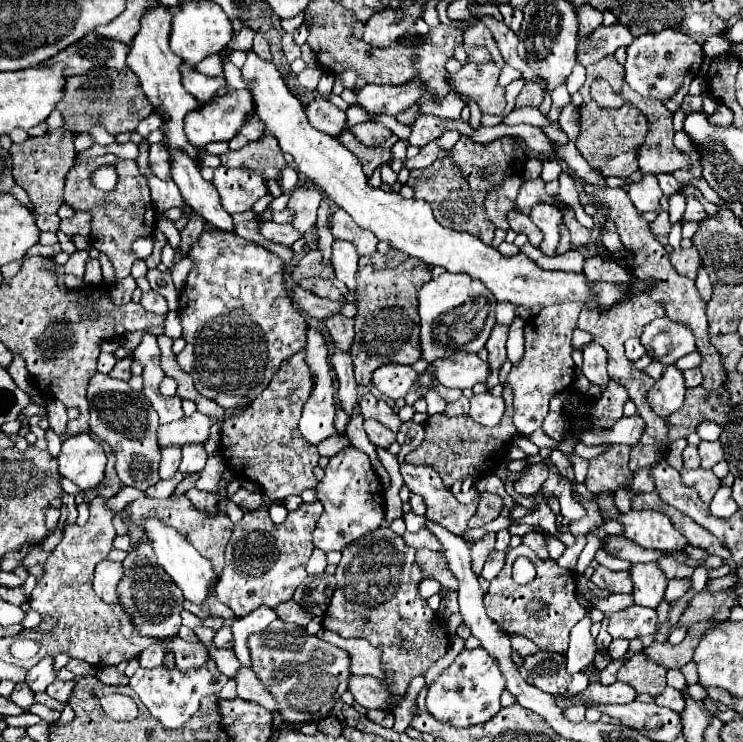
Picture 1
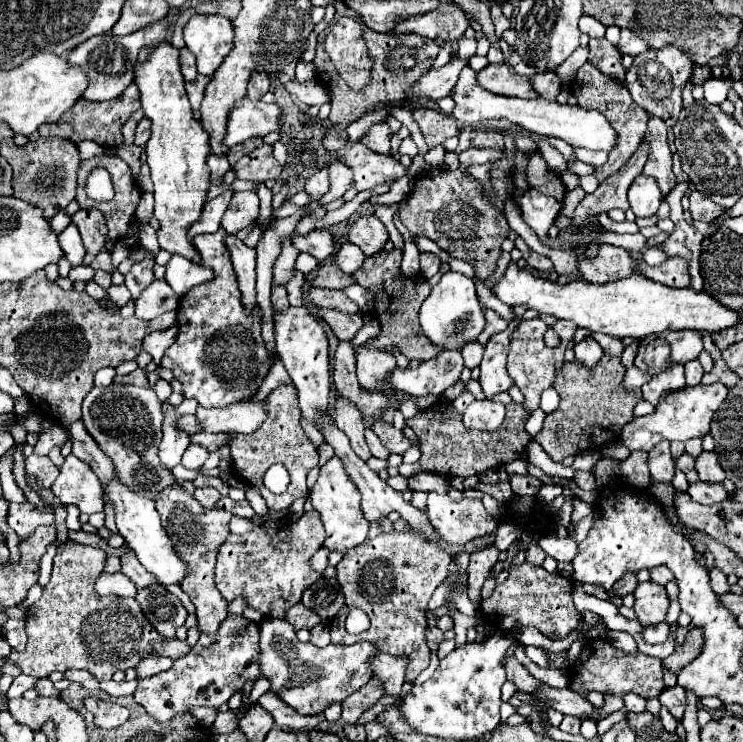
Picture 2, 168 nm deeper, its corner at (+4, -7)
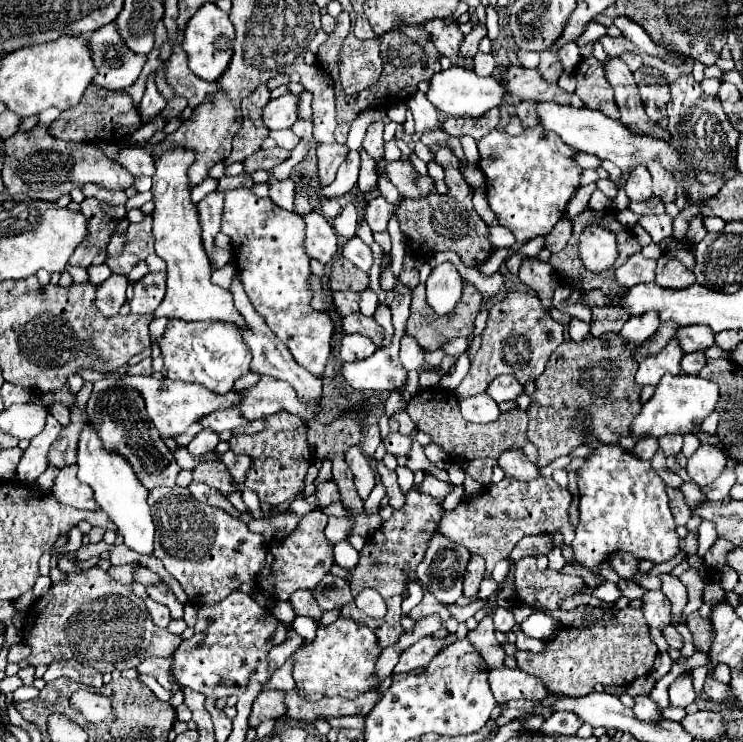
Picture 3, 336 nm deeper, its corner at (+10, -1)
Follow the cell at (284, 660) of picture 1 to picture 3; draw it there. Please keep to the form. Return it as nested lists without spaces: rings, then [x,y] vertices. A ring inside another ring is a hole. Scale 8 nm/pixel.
[[[339,617],[331,625],[319,625],[317,637],[307,647],[295,651],[295,683],[297,689],[305,689],[307,693],[321,693],[327,697],[339,695],[345,699],[355,699],[361,693],[377,689],[379,683],[375,679],[375,663],[381,655],[375,633],[353,619]]]

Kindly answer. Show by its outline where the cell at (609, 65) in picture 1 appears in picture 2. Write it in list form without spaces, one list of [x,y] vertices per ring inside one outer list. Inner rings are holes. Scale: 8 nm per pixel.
[[[585,63],[575,77],[575,83],[571,83],[571,93],[577,97],[577,103],[581,107],[587,109],[599,109],[603,111],[603,115],[607,115],[607,119],[611,119],[611,125],[615,127],[617,135],[619,135],[619,143],[615,143],[615,147],[609,151],[609,159],[605,165],[595,167],[595,179],[599,183],[603,183],[605,179],[609,179],[615,171],[619,171],[623,167],[623,163],[627,163],[627,159],[639,149],[639,143],[645,137],[647,131],[647,111],[641,109],[639,105],[635,105],[635,101],[631,99],[629,91],[625,89],[625,85],[615,83],[615,79],[611,79],[611,75],[603,75],[603,71],[599,71],[595,65]]]

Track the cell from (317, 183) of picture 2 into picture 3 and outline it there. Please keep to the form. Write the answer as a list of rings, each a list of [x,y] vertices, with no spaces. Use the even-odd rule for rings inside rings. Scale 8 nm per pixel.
[[[341,143],[331,145],[319,145],[317,147],[317,159],[319,159],[319,179],[321,185],[329,185],[335,181],[335,173],[339,165],[345,161],[349,149]]]

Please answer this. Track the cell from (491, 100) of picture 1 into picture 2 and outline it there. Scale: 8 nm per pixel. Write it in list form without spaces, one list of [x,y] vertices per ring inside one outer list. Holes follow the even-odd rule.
[[[487,65],[485,69],[477,71],[479,85],[487,91],[495,91],[495,95],[507,97],[521,97],[521,99],[535,99],[537,93],[531,89],[527,77],[513,73],[511,67],[503,65]]]

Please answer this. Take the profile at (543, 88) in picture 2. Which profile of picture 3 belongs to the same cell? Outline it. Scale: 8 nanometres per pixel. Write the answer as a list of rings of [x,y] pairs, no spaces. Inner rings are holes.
[[[555,51],[541,53],[541,63],[539,63],[537,69],[541,71],[543,79],[547,79],[549,83],[557,81],[561,77],[561,73],[563,73],[563,65],[561,65],[561,61],[559,61],[559,57],[557,57]]]

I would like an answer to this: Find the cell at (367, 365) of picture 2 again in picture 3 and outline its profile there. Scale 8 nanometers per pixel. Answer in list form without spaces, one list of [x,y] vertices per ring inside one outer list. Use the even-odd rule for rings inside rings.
[[[345,335],[343,343],[341,343],[341,359],[343,361],[357,361],[357,359],[365,359],[369,355],[375,353],[375,345],[373,341],[369,341],[363,335]]]

